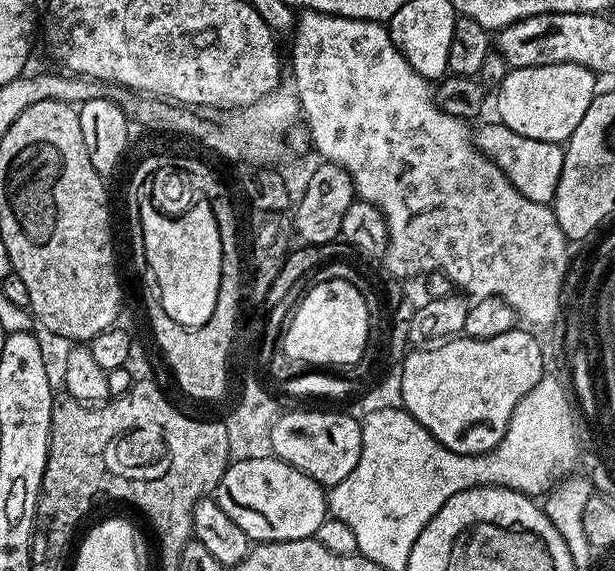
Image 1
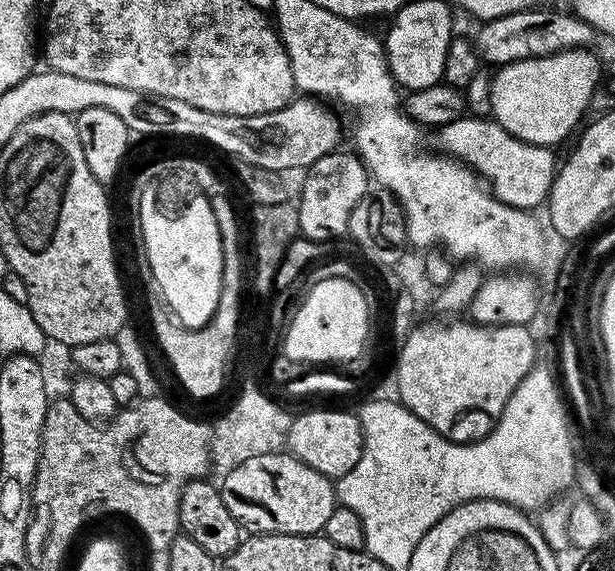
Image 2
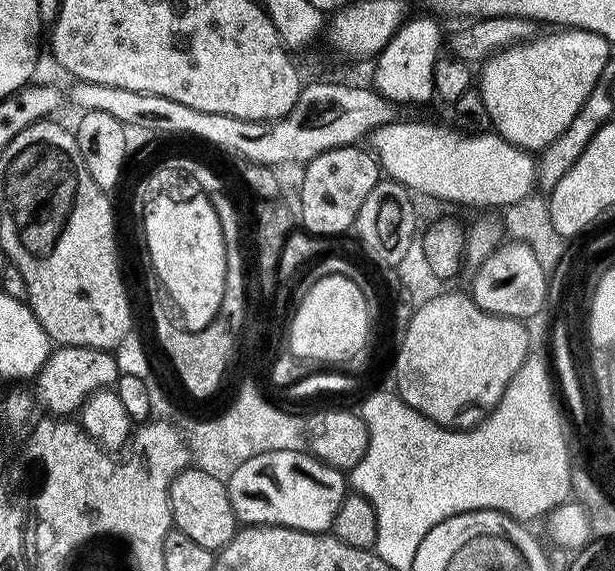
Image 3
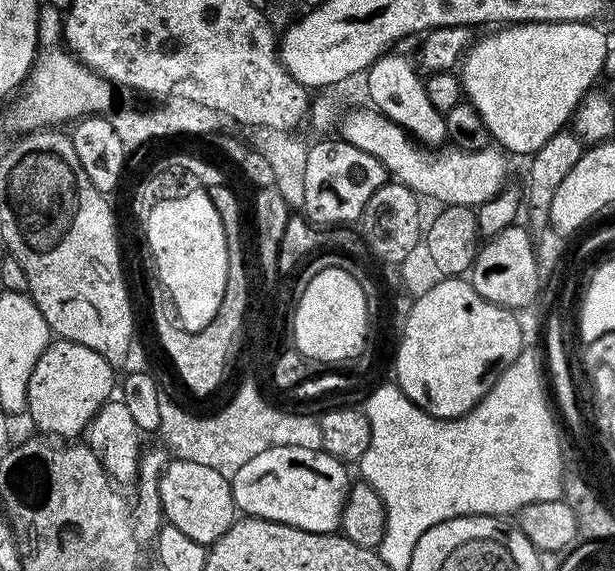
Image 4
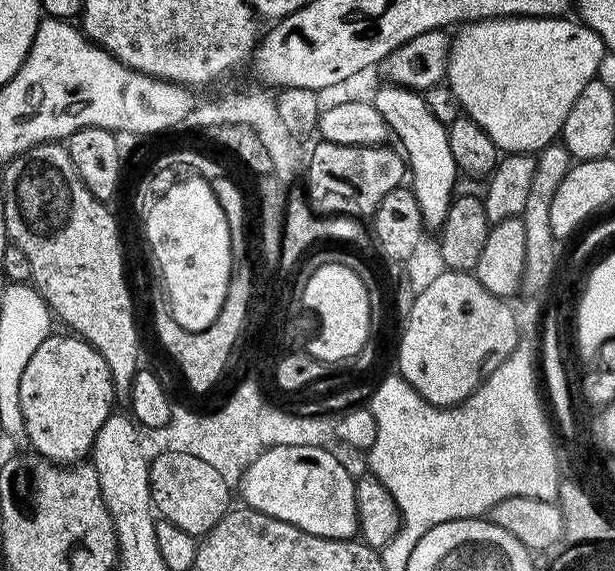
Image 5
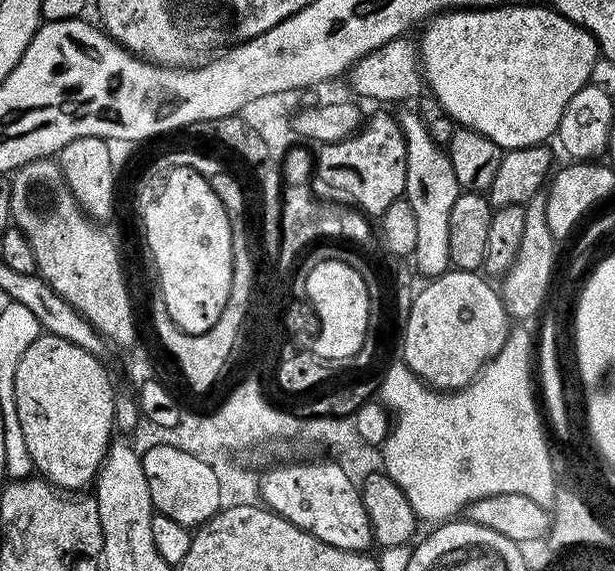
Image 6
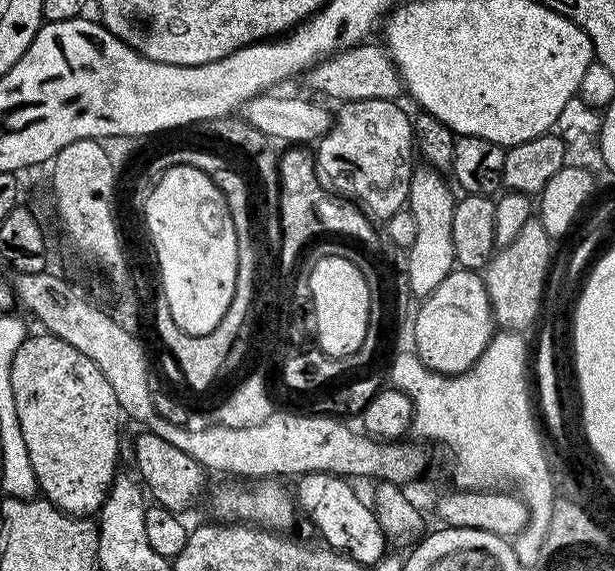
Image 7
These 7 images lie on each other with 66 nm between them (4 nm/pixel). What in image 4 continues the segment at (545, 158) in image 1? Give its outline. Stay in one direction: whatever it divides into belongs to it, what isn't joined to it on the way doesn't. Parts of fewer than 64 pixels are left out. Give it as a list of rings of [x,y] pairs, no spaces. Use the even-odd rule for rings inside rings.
[[[356,106],[351,110],[353,112],[349,111],[338,124],[339,139],[345,140],[350,146],[358,146],[358,150],[366,150],[366,154],[374,154],[374,158],[378,158],[378,162],[382,162],[382,166],[388,171],[389,177],[395,178],[421,197],[429,196],[432,200],[441,200],[439,203],[444,206],[457,204],[467,208],[476,208],[485,204],[486,201],[494,199],[509,183],[507,160],[509,157],[499,147],[489,146],[477,152],[467,152],[455,146],[429,150],[413,140],[407,132],[404,132],[402,126],[395,124],[393,120],[377,112],[375,108]]]

